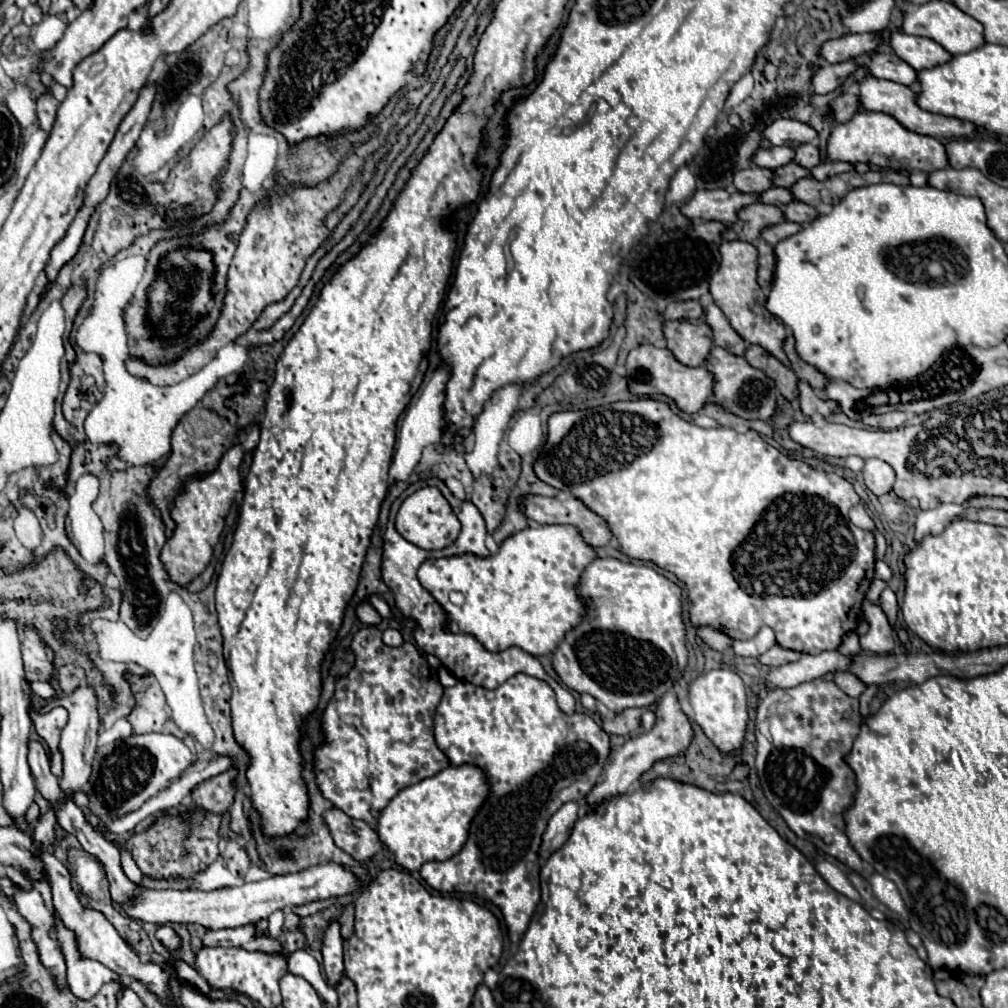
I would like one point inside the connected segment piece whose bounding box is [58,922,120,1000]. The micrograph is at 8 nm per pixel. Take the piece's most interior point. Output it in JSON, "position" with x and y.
{"position":[83,975]}

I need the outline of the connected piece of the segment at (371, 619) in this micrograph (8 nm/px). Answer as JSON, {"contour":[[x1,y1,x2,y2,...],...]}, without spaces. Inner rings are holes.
{"contour":[[368,602,358,604,354,612,356,612,358,620,364,622,364,624,380,624,380,616,378,616,378,612,376,612]]}

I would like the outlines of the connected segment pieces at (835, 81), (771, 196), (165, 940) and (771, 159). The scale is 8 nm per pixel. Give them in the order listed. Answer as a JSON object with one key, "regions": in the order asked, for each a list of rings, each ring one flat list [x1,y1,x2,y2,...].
{"regions":[[[852,62,820,64,820,68,814,70,814,74,810,78,814,92,816,94,828,94,828,92,836,90,854,70,856,70,856,64,852,64]],[[772,186,772,188,768,188,766,192,760,194,760,202,772,204,772,206,778,206,778,208,786,206,786,204,792,202,792,200,794,200,794,198,792,198,790,190,786,190,786,188,776,188,776,186]],[[164,926,164,928,160,928,158,932,156,932,156,938,172,952,172,950,176,950,178,946,180,946,180,938,174,934,174,930,172,928,168,928,168,926]],[[764,144,756,150,752,162,760,168,780,168,784,164,788,164,794,158,794,148,790,146,772,146,772,144]]]}

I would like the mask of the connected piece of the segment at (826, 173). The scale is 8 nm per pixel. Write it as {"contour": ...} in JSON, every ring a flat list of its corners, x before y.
{"contour":[[822,162,822,164,814,166,810,172,812,172,812,178,816,178,816,180,828,180,836,174,850,172,850,170,852,170,852,164,848,164,848,162]]}

